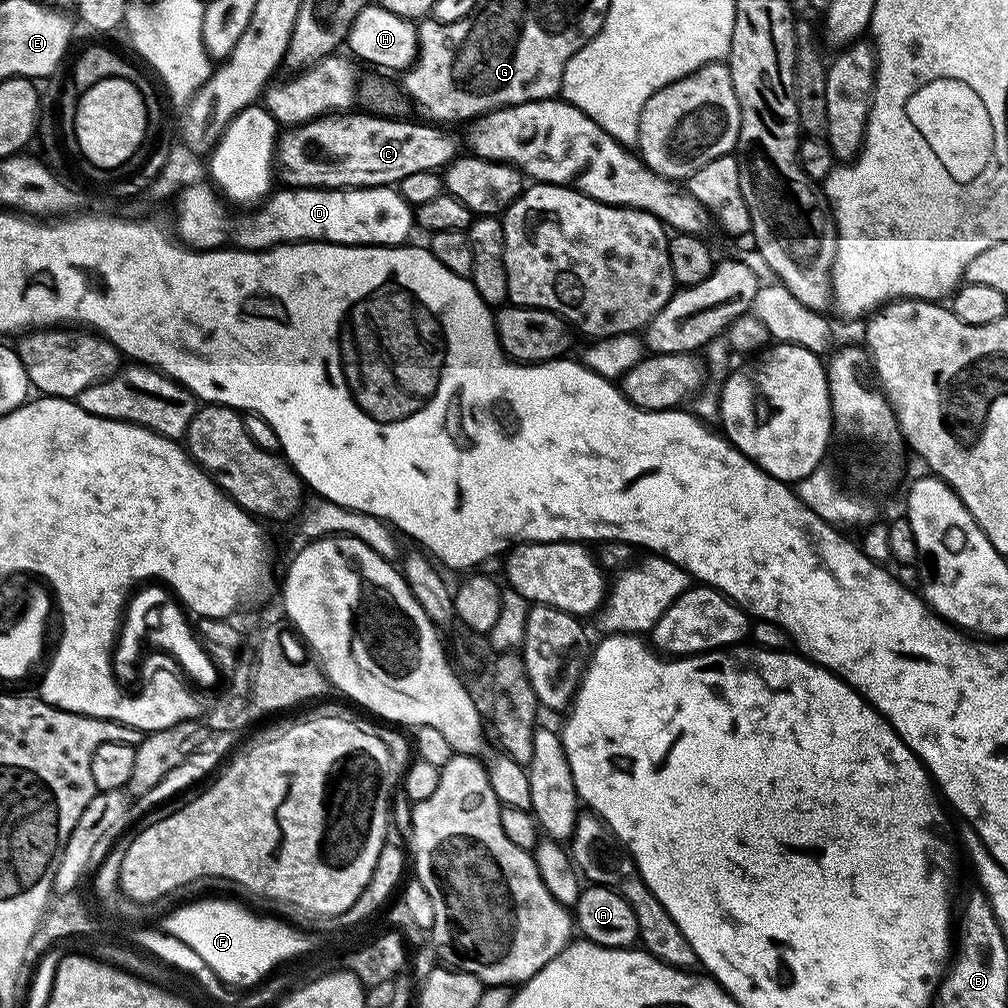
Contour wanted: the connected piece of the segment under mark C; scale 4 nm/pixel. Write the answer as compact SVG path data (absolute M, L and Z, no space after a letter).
M349 110L339 114L319 116L316 120L311 120L305 124L298 124L281 131L276 141L276 159L274 161L274 168L278 173L279 183L290 188L382 188L385 186L396 186L399 185L402 178L406 178L406 174L418 174L418 170L430 170L431 172L443 170L458 155L456 140L444 129L447 127L437 126L432 122L411 124L408 120L400 120L404 118L389 118L383 114L369 114L367 111L365 111L366 113L356 111Z

